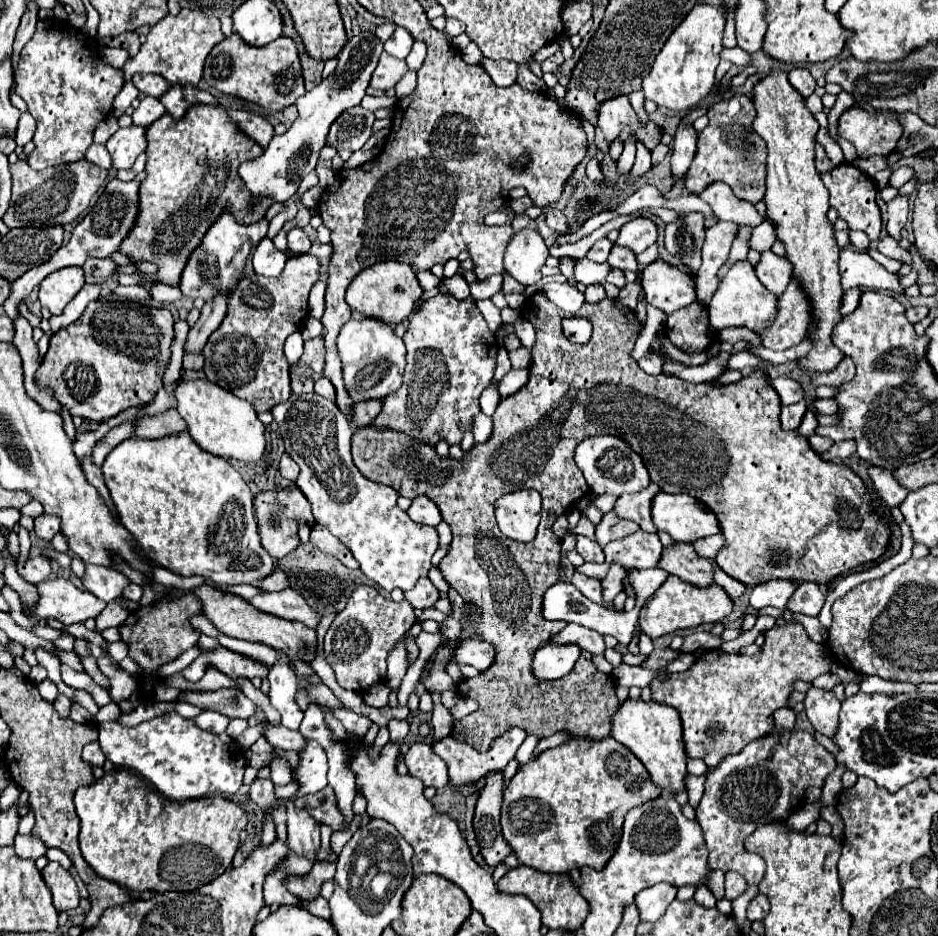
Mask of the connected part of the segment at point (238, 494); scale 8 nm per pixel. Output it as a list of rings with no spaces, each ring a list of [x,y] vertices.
[[[187,431],[163,439],[125,439],[107,455],[101,469],[121,525],[157,565],[183,577],[201,575],[221,585],[263,581],[275,571],[275,561],[259,543],[257,523],[253,517],[253,495],[241,473],[227,459],[199,449]]]

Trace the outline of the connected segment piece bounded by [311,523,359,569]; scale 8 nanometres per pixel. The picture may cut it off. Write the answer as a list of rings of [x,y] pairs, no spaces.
[[[315,523],[315,525],[311,527],[311,543],[313,543],[319,551],[337,557],[337,559],[339,559],[343,565],[347,565],[349,569],[357,569],[357,567],[359,567],[359,563],[355,561],[355,557],[351,555],[351,551],[349,551],[335,535],[331,535],[331,531],[327,531],[327,529],[325,529],[323,525],[319,525],[319,523]]]

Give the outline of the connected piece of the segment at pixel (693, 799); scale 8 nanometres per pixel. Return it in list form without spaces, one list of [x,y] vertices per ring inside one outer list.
[[[695,775],[687,777],[687,795],[689,795],[689,805],[693,809],[699,807],[699,801],[703,797],[703,781],[705,781],[705,775],[703,777],[695,777]]]

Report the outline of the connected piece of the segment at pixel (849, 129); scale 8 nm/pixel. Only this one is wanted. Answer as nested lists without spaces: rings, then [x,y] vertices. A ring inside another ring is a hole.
[[[851,107],[839,117],[837,135],[851,141],[859,157],[887,157],[901,137],[901,125],[893,113],[875,115]]]

